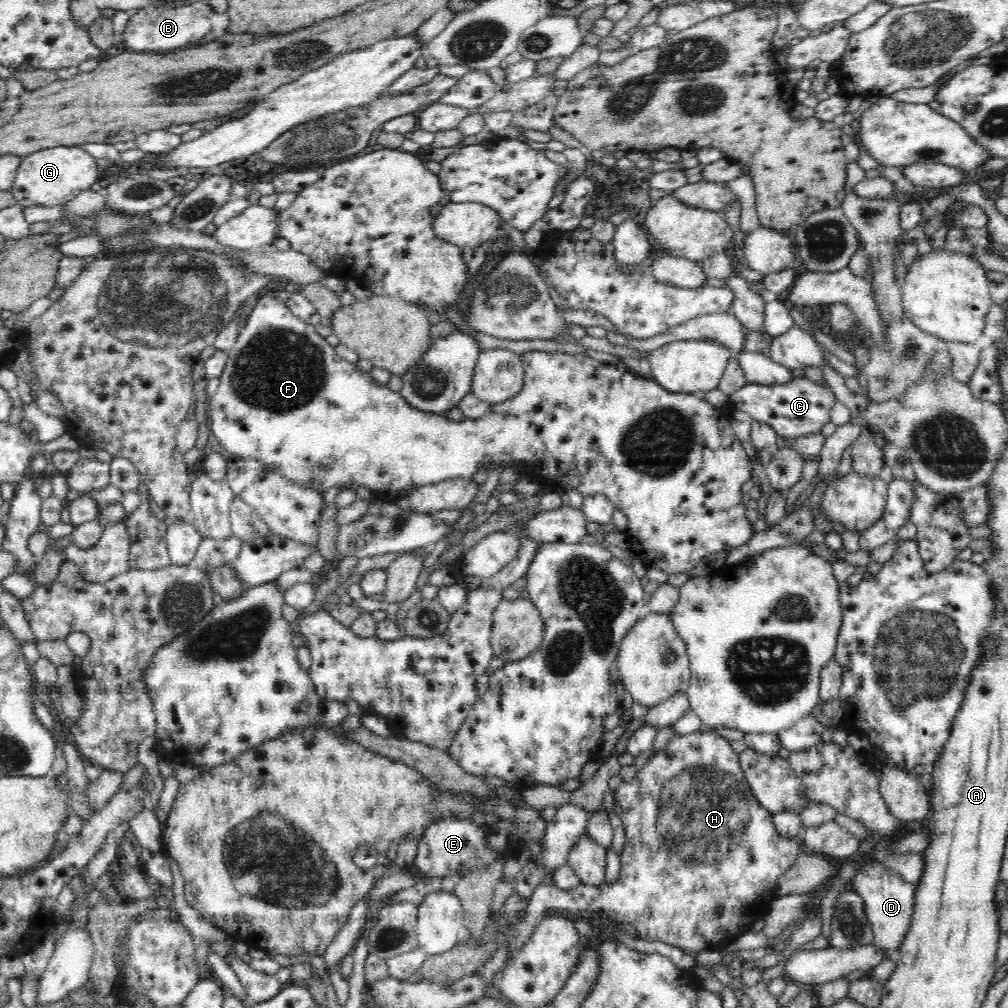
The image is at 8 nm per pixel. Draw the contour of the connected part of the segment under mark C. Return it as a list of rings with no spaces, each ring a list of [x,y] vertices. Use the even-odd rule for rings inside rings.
[[[796,376],[782,384],[764,385],[746,383],[729,395],[736,409],[748,412],[754,421],[769,424],[782,438],[820,433],[822,426],[830,421],[830,410],[837,401],[832,388],[820,385],[808,377]]]

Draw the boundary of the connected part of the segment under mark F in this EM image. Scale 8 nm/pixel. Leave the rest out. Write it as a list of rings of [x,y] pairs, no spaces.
[[[261,296],[253,311],[241,324],[241,331],[236,342],[228,352],[228,358],[222,374],[220,384],[215,394],[208,397],[210,405],[211,434],[214,435],[229,455],[237,455],[263,462],[265,466],[277,470],[286,480],[295,482],[304,488],[313,488],[323,493],[324,490],[338,486],[356,488],[366,486],[373,492],[382,492],[390,498],[396,497],[402,490],[437,483],[453,478],[470,478],[474,476],[478,464],[483,464],[489,473],[491,468],[518,466],[523,472],[521,476],[533,478],[539,486],[546,487],[545,493],[554,491],[569,491],[577,489],[583,497],[604,494],[628,517],[628,536],[638,559],[647,566],[658,568],[668,575],[686,573],[697,566],[701,561],[720,551],[730,551],[753,538],[753,524],[746,518],[747,506],[742,502],[742,486],[753,478],[751,459],[736,437],[732,423],[720,413],[719,407],[706,402],[699,394],[673,393],[661,387],[654,378],[644,378],[629,371],[625,366],[616,366],[600,362],[586,354],[571,355],[562,352],[527,351],[519,354],[524,367],[524,382],[521,389],[501,403],[490,405],[490,410],[477,419],[463,418],[461,421],[448,419],[444,415],[428,413],[410,405],[400,393],[389,387],[379,385],[372,379],[369,372],[361,371],[355,363],[348,362],[335,351],[326,337],[316,331],[315,325],[304,323],[288,310],[281,301],[268,296]]]

